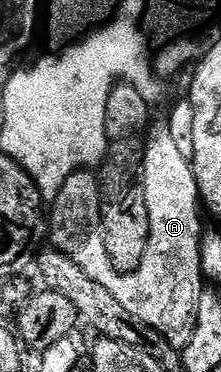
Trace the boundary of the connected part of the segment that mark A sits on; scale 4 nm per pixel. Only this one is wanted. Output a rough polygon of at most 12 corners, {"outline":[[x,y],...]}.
{"outline":[[161,122],[145,143],[150,237],[114,271],[93,171],[48,212],[53,247],[175,346],[204,291],[193,163]]}

